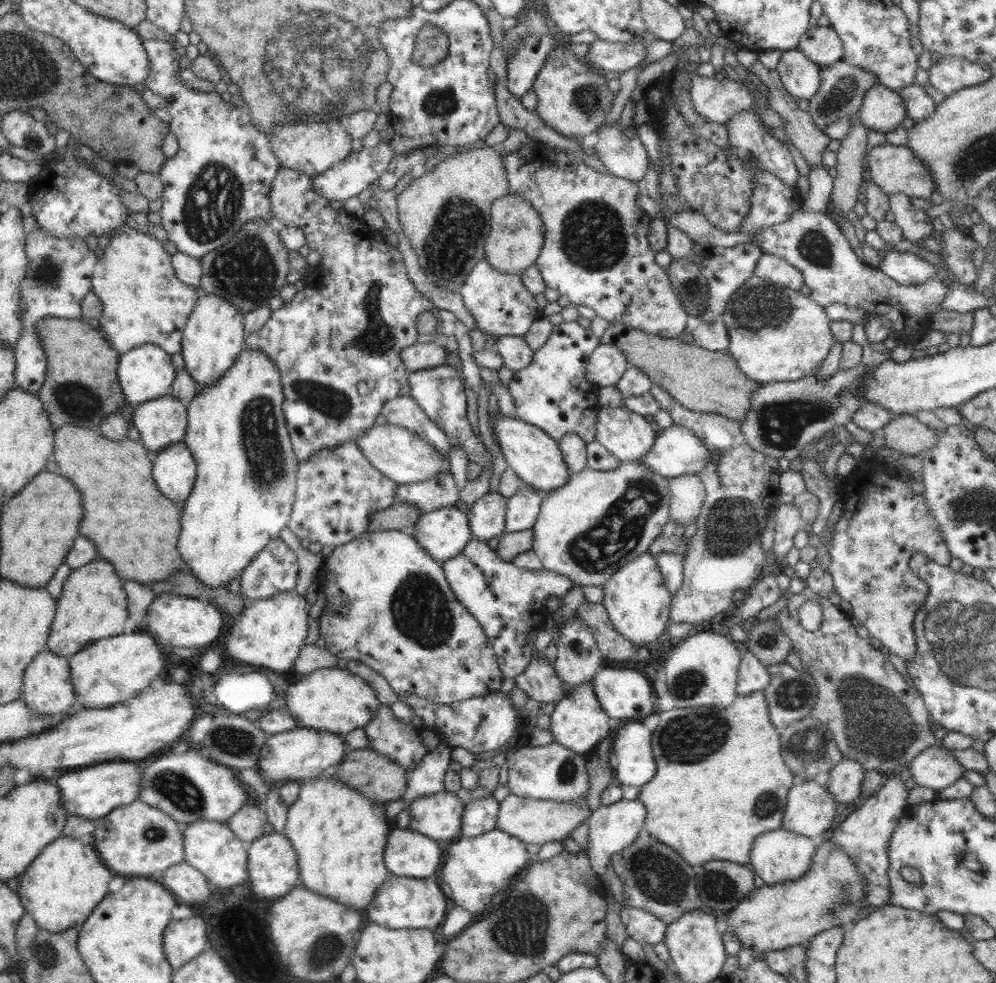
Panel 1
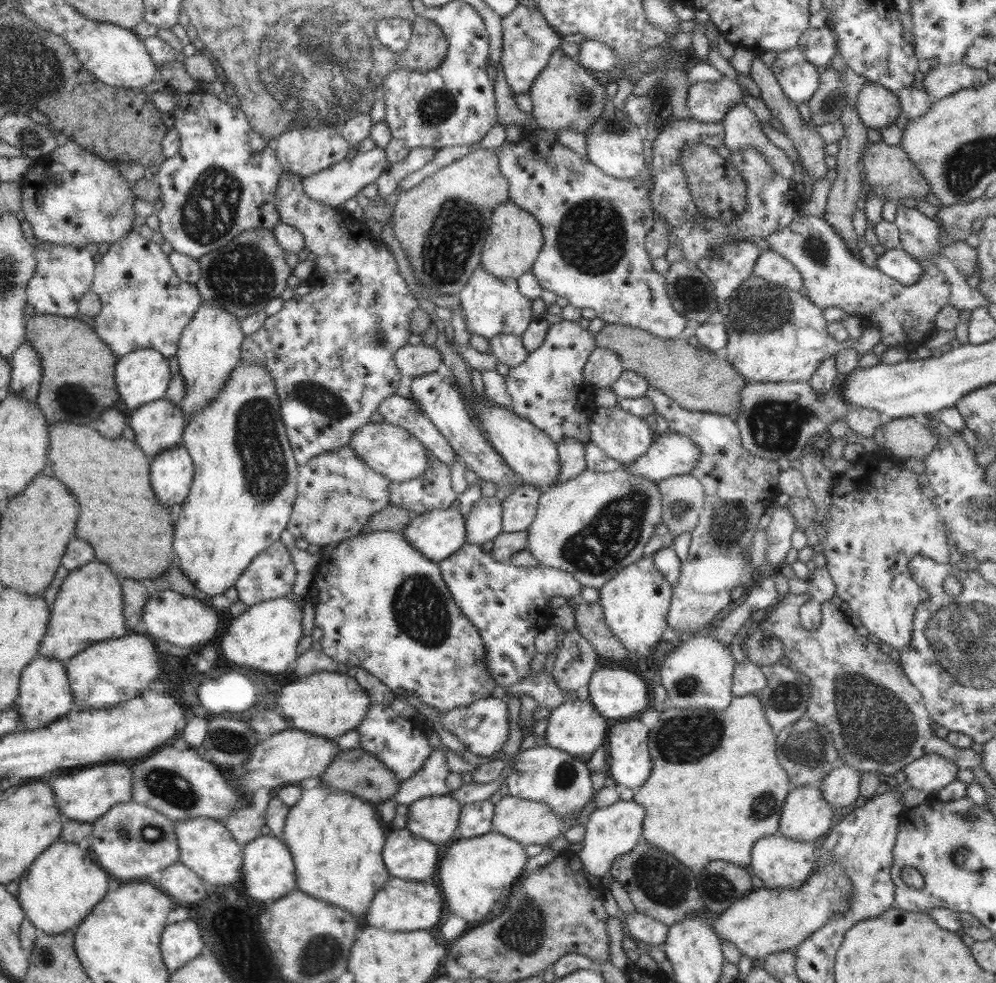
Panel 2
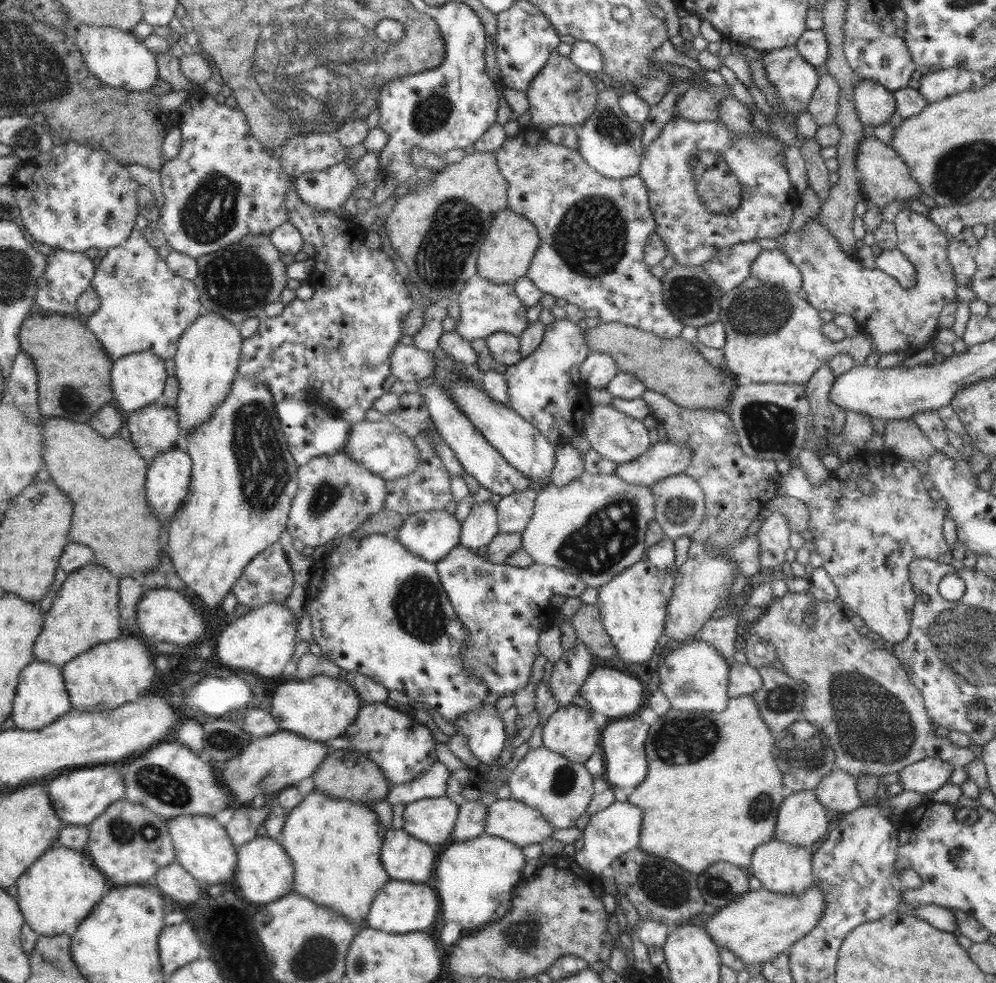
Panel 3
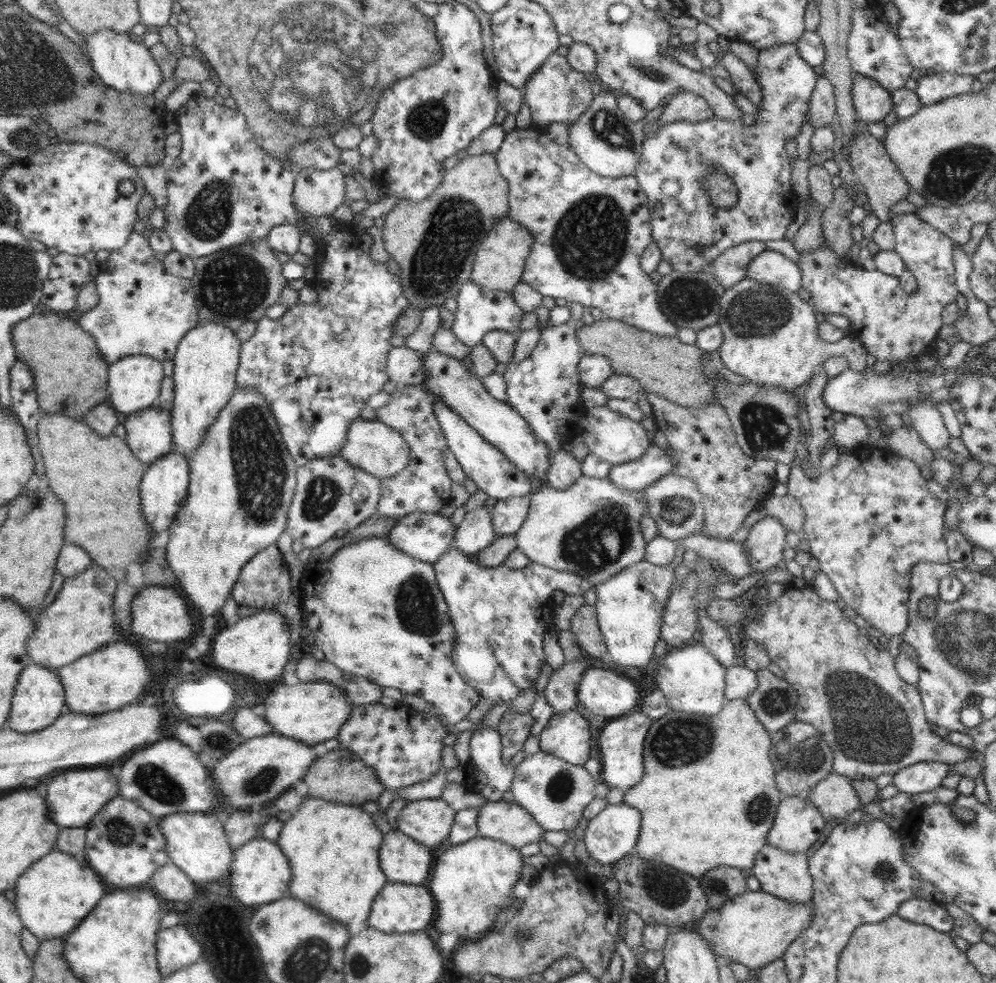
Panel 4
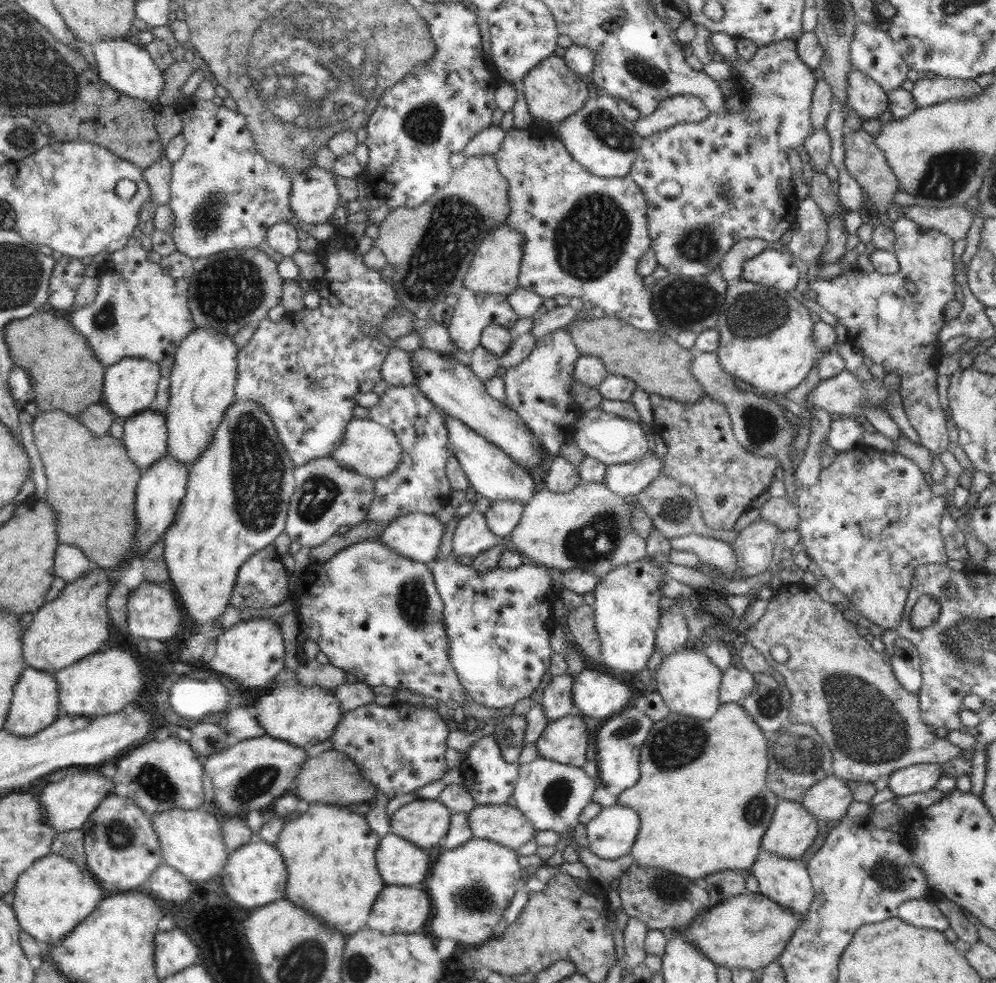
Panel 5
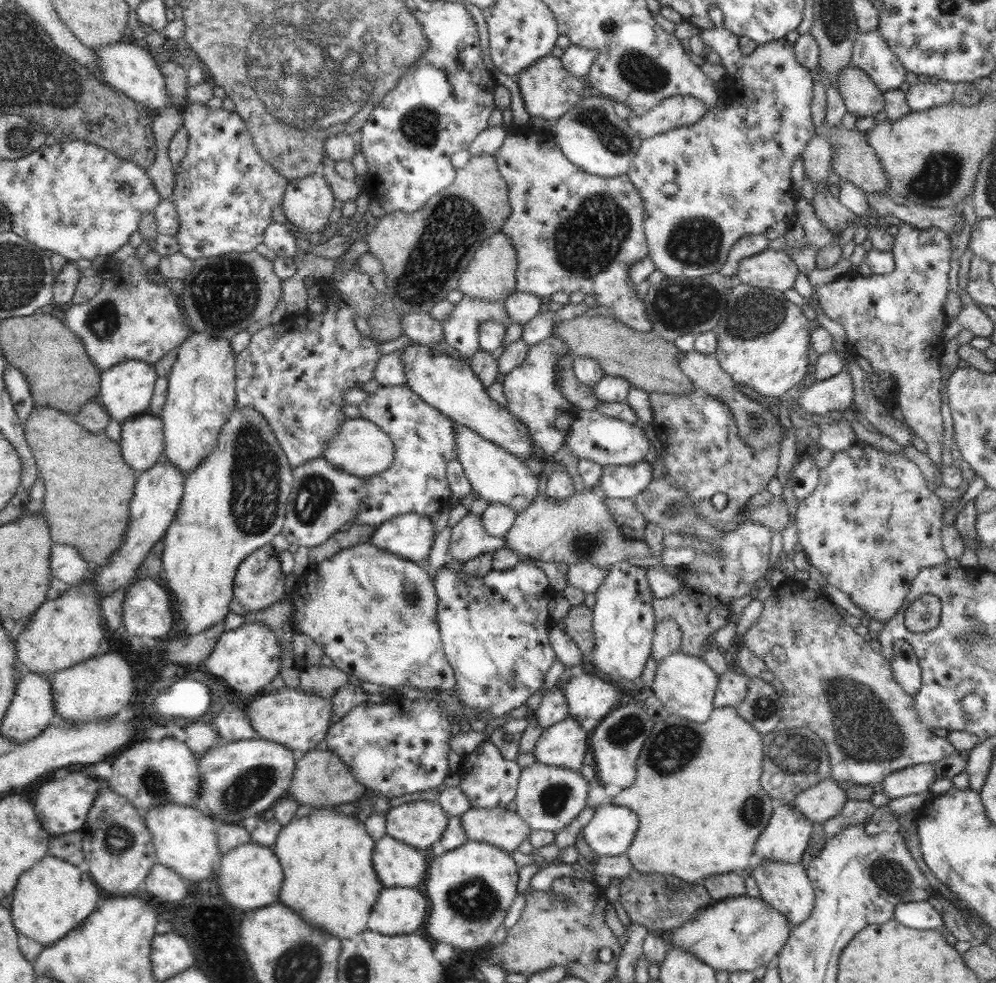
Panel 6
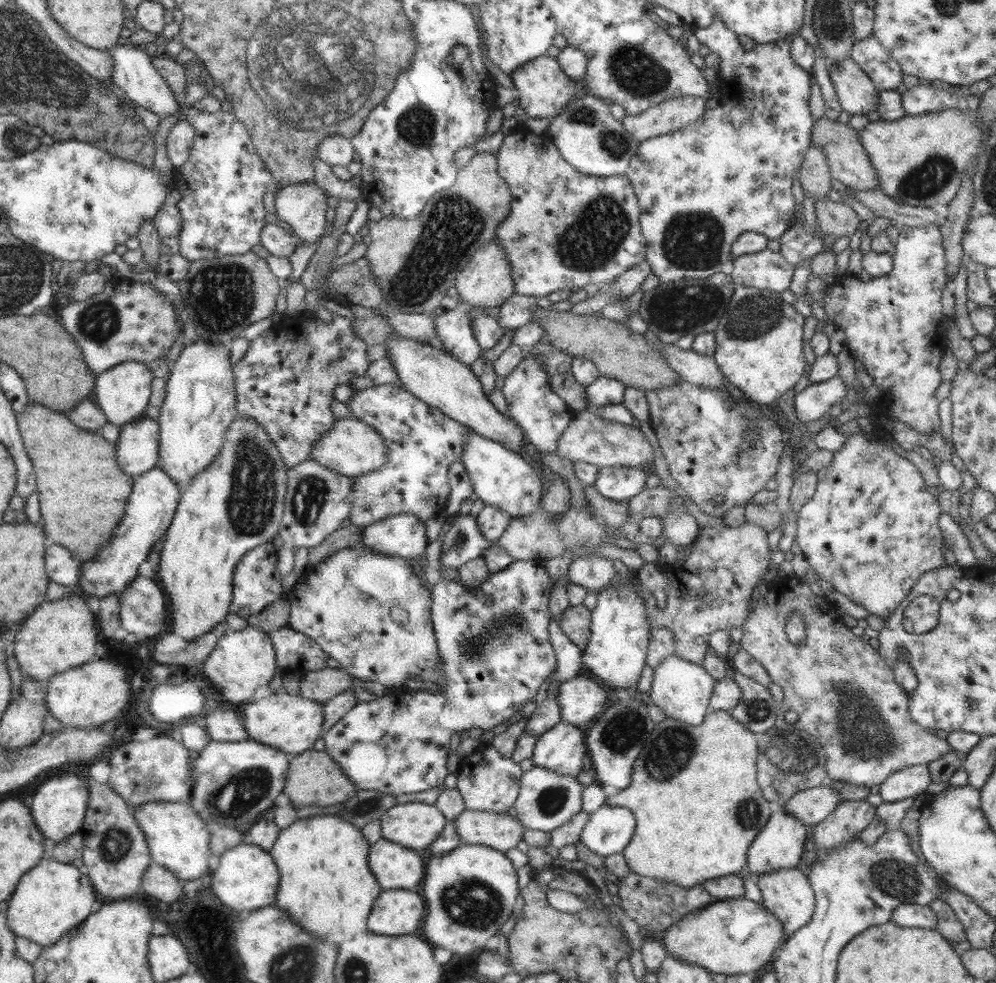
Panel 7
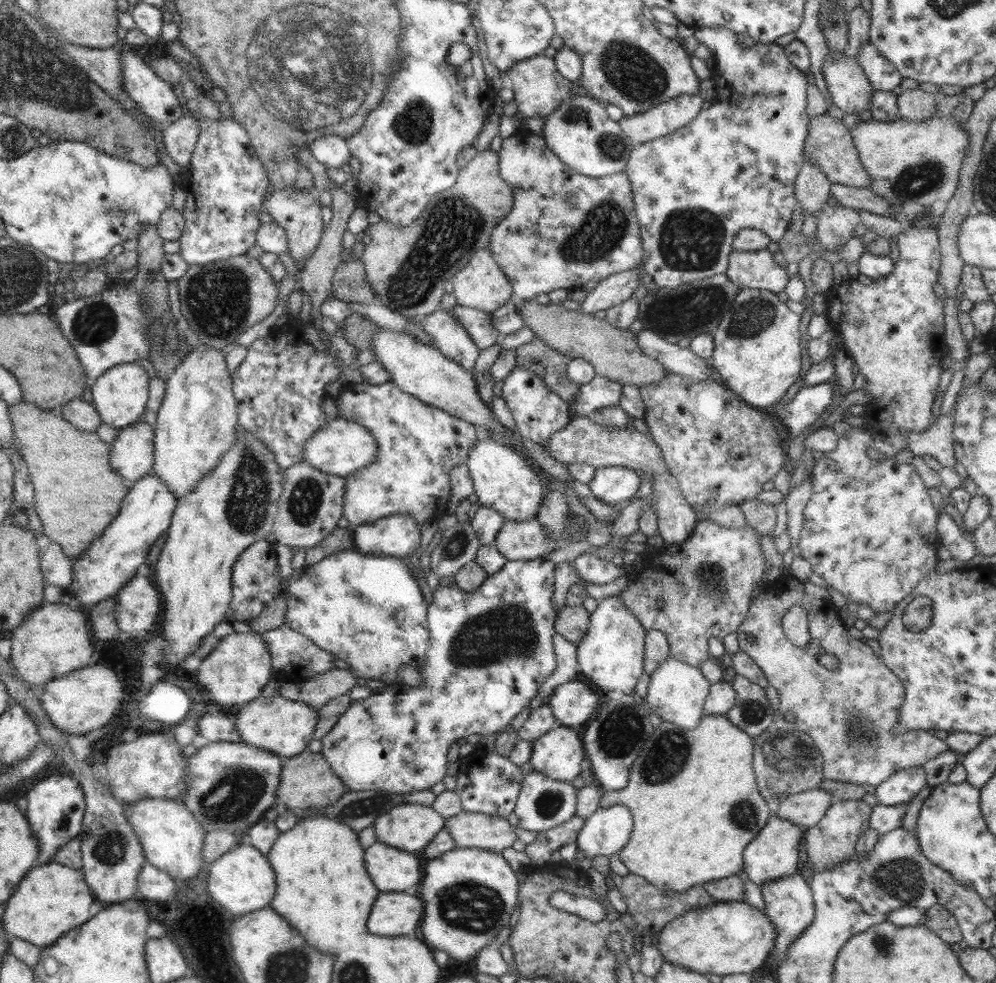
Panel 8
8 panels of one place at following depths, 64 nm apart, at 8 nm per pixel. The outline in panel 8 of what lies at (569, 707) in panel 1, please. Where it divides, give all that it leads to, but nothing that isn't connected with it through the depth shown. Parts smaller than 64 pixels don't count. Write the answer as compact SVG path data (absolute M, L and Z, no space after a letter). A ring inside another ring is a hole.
M556 725L533 741L530 764L533 770L550 778L572 782L580 775L580 762L585 758L583 740L574 728Z

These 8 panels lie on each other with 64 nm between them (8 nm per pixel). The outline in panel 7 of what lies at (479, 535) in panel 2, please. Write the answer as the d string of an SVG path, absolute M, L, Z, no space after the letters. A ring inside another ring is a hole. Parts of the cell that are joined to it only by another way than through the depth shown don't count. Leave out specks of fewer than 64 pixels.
M462 514L444 533L441 544L440 562L444 568L460 568L463 564L481 556L481 552L496 544L486 540L476 519L470 514Z

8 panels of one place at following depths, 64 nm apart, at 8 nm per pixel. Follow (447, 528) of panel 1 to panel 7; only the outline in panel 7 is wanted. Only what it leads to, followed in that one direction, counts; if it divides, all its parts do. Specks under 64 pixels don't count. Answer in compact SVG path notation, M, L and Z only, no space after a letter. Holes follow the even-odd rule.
M402 513L384 517L363 527L363 546L384 555L396 555L421 565L424 562L426 527L416 515Z

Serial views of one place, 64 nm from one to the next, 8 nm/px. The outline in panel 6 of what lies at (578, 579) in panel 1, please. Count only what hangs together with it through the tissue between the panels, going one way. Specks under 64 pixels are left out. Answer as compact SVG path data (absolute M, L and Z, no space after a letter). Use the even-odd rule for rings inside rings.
M588 487L581 493L574 493L566 500L539 494L524 511L516 515L514 524L503 537L505 546L519 557L528 556L542 562L564 562L576 564L590 561L595 565L609 567L626 556L650 558L651 550L643 537L628 538L622 535L618 524L605 502L608 496L599 487Z

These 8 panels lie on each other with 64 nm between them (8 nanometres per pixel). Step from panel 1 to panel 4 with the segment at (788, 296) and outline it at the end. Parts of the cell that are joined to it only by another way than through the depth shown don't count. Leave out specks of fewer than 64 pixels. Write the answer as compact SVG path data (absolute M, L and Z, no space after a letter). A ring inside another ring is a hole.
M752 278L742 279L725 289L720 306L718 323L723 343L719 355L727 368L749 383L792 391L810 382L816 368L828 357L844 356L849 368L856 372L870 370L866 366L868 353L861 340L850 334L835 343L822 340L817 333L816 310L812 304L784 287Z

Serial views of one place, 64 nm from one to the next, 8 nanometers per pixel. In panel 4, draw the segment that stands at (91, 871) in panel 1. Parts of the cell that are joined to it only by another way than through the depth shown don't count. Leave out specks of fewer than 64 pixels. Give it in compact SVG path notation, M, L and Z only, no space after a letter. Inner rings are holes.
M54 848L48 854L42 856L42 859L31 864L26 872L18 877L14 903L23 926L34 934L38 940L50 940L66 936L69 932L72 932L85 919L85 916L92 912L92 909L98 904L106 891L108 891L108 888L101 880L101 876L90 867L87 861L80 863L76 861L75 856Z

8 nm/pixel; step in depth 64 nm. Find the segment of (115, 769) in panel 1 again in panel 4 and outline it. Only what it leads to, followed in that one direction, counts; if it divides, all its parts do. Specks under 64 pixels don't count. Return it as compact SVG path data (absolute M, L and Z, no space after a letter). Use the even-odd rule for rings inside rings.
M96 768L96 770L72 770L72 772L56 776L48 784L44 800L49 808L49 818L60 828L80 828L93 819L106 801L118 796L117 777L110 775L108 768Z

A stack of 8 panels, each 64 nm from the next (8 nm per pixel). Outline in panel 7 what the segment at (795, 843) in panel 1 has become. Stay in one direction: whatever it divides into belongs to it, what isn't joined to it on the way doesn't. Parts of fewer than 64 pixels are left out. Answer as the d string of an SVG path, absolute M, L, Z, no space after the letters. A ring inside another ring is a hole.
M797 866L779 868L765 874L756 875L758 888L762 893L764 906L781 922L786 938L810 922L815 911L815 896L809 878Z

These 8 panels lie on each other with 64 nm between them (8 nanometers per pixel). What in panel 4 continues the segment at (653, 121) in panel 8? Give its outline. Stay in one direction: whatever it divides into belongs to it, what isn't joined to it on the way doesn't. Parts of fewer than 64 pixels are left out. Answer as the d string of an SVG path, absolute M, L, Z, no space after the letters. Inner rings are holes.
M684 90L676 93L666 104L664 112L660 114L660 125L663 128L676 120L698 122L710 118L714 118L714 113L706 99L702 99L702 96L696 95L695 92Z

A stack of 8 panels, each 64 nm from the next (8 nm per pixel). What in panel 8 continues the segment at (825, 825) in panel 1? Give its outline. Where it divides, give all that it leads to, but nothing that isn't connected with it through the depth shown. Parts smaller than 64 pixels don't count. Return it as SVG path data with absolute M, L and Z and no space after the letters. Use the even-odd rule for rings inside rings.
M775 813L770 815L764 828L746 845L744 849L744 868L748 880L752 880L759 887L764 886L769 880L776 880L783 876L798 873L798 860L800 860L800 842L805 828L792 824L789 820L780 818Z

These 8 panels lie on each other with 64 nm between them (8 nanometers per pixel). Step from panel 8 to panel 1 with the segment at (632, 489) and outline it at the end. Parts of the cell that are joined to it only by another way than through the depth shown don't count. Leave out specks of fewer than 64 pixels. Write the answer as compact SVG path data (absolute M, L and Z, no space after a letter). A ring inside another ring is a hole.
M671 425L657 435L652 448L639 461L660 476L677 477L700 472L706 467L710 457L710 450L702 444L697 436L694 436L689 428Z

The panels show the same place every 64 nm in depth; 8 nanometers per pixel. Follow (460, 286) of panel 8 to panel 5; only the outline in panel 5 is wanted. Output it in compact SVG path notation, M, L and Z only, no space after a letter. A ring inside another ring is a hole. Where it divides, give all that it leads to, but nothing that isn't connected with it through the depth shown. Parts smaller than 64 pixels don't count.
M507 224L499 226L482 240L478 252L473 256L470 268L463 280L463 286L476 294L509 295L518 287L518 275L521 272L524 235L514 231Z

